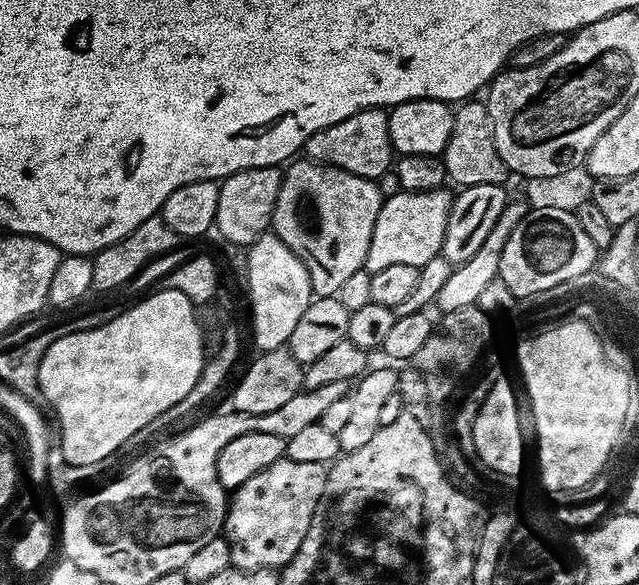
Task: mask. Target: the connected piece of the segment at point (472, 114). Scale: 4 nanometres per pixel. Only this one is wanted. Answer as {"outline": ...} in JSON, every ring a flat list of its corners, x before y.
{"outline":[[470,98,456,105,451,126,451,138,447,138,447,146,443,153,445,175,461,188,471,186,487,186,488,184,504,185,505,179,511,176,509,167,499,158,499,150,495,146,493,123,488,103,480,99]]}

